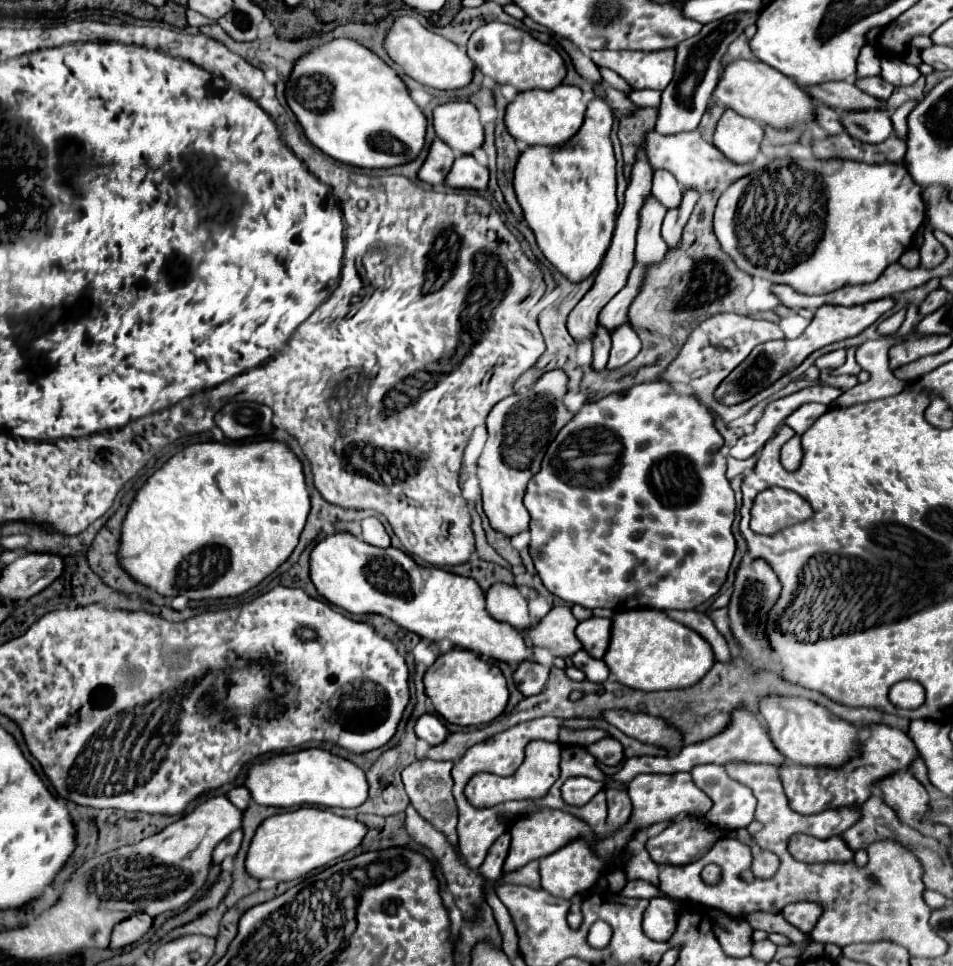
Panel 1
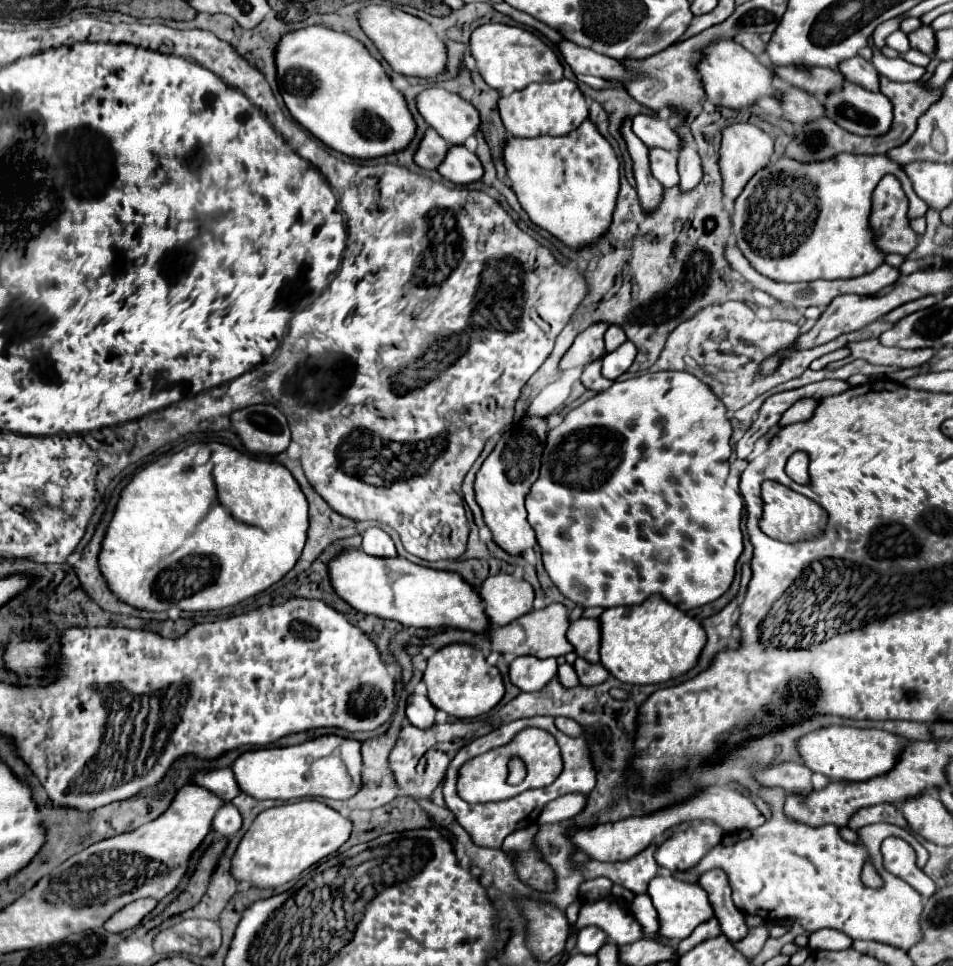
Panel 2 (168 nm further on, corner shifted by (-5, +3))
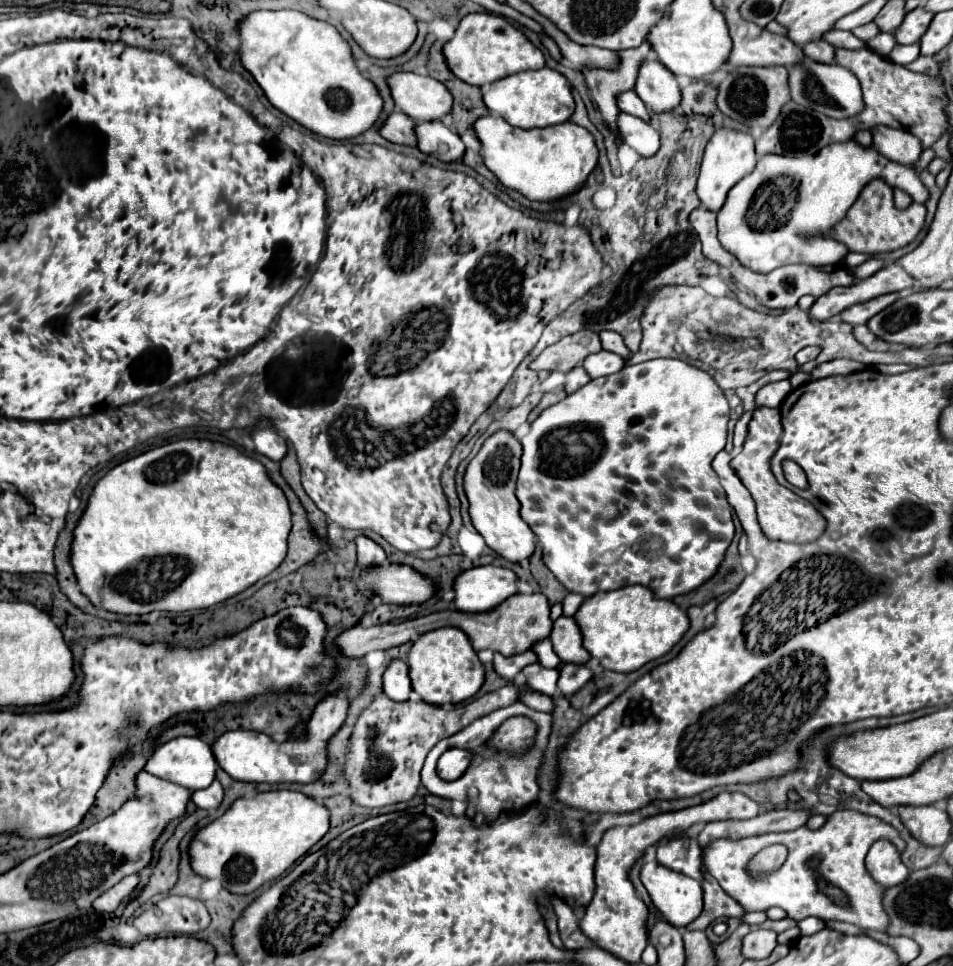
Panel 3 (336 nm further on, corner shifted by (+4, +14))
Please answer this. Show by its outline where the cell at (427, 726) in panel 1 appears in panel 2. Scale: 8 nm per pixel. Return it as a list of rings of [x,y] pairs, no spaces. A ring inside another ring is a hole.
[[[411,693],[407,697],[407,707],[405,707],[405,715],[407,719],[419,727],[419,729],[427,729],[429,725],[433,725],[435,721],[435,707],[429,703],[429,699],[425,695],[417,695]]]

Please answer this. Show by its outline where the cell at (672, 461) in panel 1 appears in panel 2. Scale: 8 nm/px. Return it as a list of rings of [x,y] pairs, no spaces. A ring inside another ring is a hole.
[[[661,371],[661,373],[645,373],[627,381],[615,381],[607,391],[597,393],[595,397],[587,399],[573,411],[565,415],[561,425],[548,432],[539,469],[539,479],[533,483],[525,505],[529,513],[529,523],[533,531],[537,533],[537,543],[543,553],[543,565],[551,577],[551,581],[557,585],[557,589],[571,601],[575,601],[581,607],[619,607],[619,605],[637,605],[643,603],[647,597],[659,593],[667,601],[671,601],[677,609],[689,611],[695,607],[703,607],[715,599],[719,599],[731,585],[735,577],[735,563],[739,555],[743,553],[743,535],[741,535],[741,509],[743,499],[737,489],[727,485],[727,473],[729,473],[729,457],[731,457],[731,421],[727,415],[727,407],[717,399],[717,395],[699,381],[695,375],[689,375],[685,371]],[[585,429],[585,437],[603,437],[609,445],[603,447],[603,467],[605,471],[593,473],[593,481],[589,485],[569,483],[565,481],[567,465],[569,461],[561,457],[563,453],[563,441],[565,438],[577,431]]]

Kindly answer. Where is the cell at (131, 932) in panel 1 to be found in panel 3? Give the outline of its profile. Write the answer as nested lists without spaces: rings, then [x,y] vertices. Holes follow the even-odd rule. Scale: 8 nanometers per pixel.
[[[136,874],[124,878],[124,880],[118,882],[112,890],[108,890],[108,892],[104,892],[100,898],[96,898],[94,908],[96,908],[98,912],[114,912],[114,910],[120,906],[120,902],[136,890],[138,882],[140,882],[140,878],[138,878]]]

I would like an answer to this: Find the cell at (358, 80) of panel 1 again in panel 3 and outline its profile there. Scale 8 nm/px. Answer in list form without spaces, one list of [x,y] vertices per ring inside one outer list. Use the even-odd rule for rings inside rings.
[[[258,10],[240,22],[238,32],[242,40],[240,58],[244,68],[262,86],[266,98],[274,108],[300,122],[310,132],[332,140],[350,140],[364,134],[380,118],[384,100],[376,84],[362,76],[352,56],[350,44],[340,36],[340,32],[332,24],[314,20],[294,10]]]

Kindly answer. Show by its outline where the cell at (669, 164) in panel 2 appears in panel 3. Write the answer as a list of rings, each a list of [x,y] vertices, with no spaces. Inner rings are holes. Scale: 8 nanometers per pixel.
[[[622,112],[618,116],[618,128],[624,144],[632,146],[642,158],[650,158],[660,150],[660,134],[648,122]]]

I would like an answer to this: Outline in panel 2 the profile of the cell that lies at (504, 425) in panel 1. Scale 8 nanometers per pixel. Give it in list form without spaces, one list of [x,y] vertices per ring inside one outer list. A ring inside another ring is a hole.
[[[523,417],[513,423],[513,427],[503,435],[503,439],[497,443],[495,451],[485,459],[481,469],[477,471],[475,479],[475,499],[483,511],[483,519],[487,527],[491,529],[493,541],[507,551],[509,555],[521,555],[527,549],[533,549],[537,545],[535,531],[531,529],[527,521],[525,511],[525,497],[539,477],[539,465],[541,465],[541,453],[545,447],[545,429],[547,419],[539,417]]]

